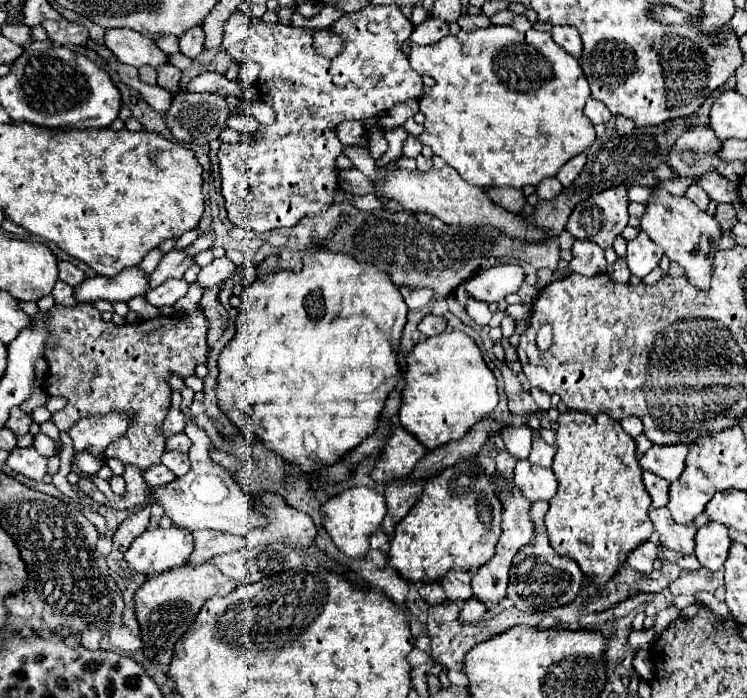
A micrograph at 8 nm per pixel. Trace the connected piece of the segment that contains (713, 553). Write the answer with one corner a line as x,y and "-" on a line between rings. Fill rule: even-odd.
707,523
697,531
695,537
695,555
703,567
709,571
719,571
729,555
731,539
727,529
721,523

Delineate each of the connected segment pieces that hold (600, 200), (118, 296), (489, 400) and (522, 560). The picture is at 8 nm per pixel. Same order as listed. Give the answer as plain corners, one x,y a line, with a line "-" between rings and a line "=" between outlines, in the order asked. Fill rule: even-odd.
611,187
611,189
605,189
601,193
595,193
587,199
583,199
573,215
569,217
569,223
567,223
567,231
575,237
575,239
589,239
593,243
597,243
601,249
607,249
611,247
613,239
625,229
627,221
629,221
629,213
627,213
627,205
629,205
629,199
627,199
627,187
=
129,267
113,277
93,277
85,279
81,287
75,289
75,295
79,301
93,303
95,299
107,299
111,303
115,301
129,301
137,295
143,295
147,291
147,275
139,267
=
445,331
419,341
407,355
403,381
399,423
429,451
461,439
477,421
489,417
499,403
493,371
483,361
475,341
461,331
=
537,531
533,537
533,543
529,543
529,547
523,547
513,557
513,565
509,571
507,597
515,603
519,611
539,613
539,611
549,611
553,607
573,603
581,589
581,583
583,583
583,575
577,569
577,563
571,563
571,559
557,555
557,551
553,551
549,545
547,533

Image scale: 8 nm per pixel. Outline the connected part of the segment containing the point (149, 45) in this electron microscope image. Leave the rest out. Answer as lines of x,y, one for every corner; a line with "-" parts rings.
131,29
105,31
105,45
125,65
151,65
157,69
167,61
167,55
155,45
153,39
147,39
145,35

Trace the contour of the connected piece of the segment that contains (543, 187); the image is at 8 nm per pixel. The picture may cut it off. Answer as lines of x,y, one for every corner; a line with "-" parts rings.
553,177
553,179
543,179
539,185
537,185
537,195
539,199
551,199
553,195
557,195
561,191
561,183

